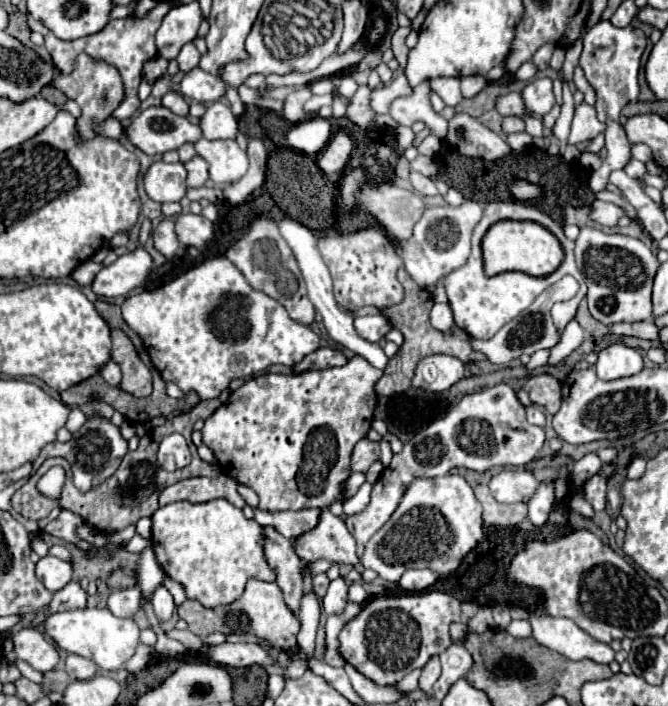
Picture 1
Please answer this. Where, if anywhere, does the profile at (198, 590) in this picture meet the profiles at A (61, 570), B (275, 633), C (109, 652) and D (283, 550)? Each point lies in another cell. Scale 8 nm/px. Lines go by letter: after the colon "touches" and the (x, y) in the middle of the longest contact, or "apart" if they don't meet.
A: apart
B: touches (235, 599)
C: apart
D: touches (265, 557)

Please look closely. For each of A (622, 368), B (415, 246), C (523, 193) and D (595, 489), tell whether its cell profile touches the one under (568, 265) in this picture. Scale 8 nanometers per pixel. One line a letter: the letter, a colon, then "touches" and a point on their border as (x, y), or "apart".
A: apart
B: touches (470, 243)
C: touches (523, 201)
D: apart

